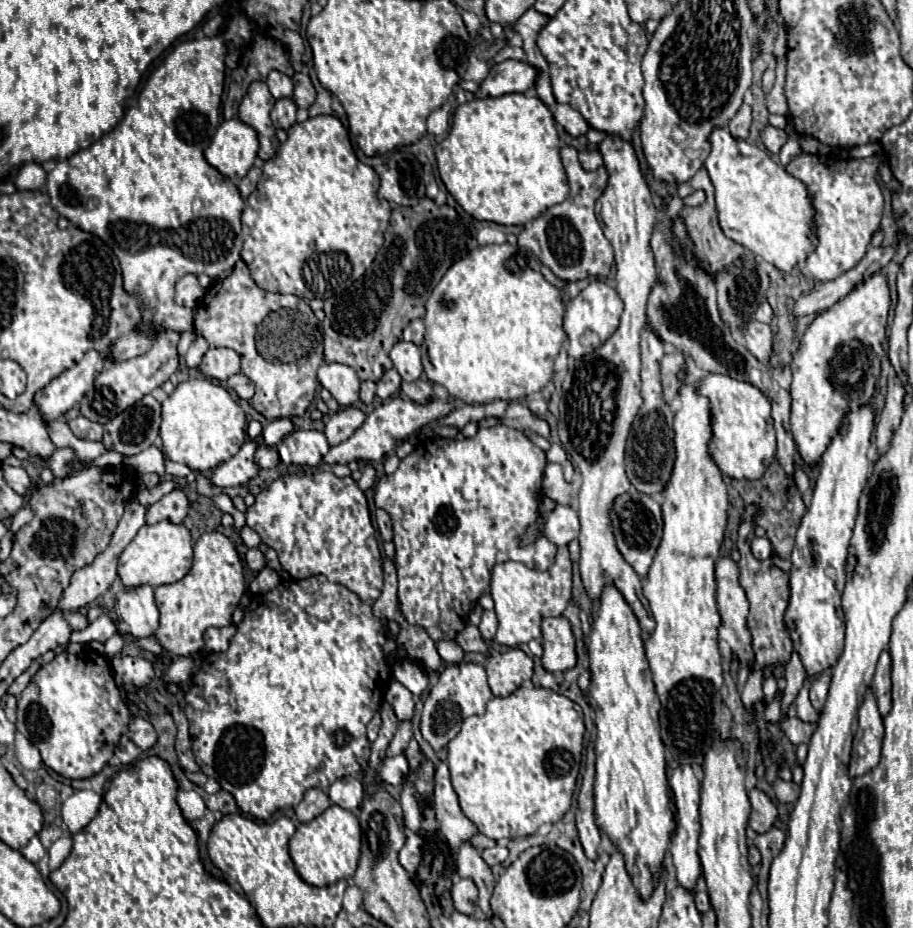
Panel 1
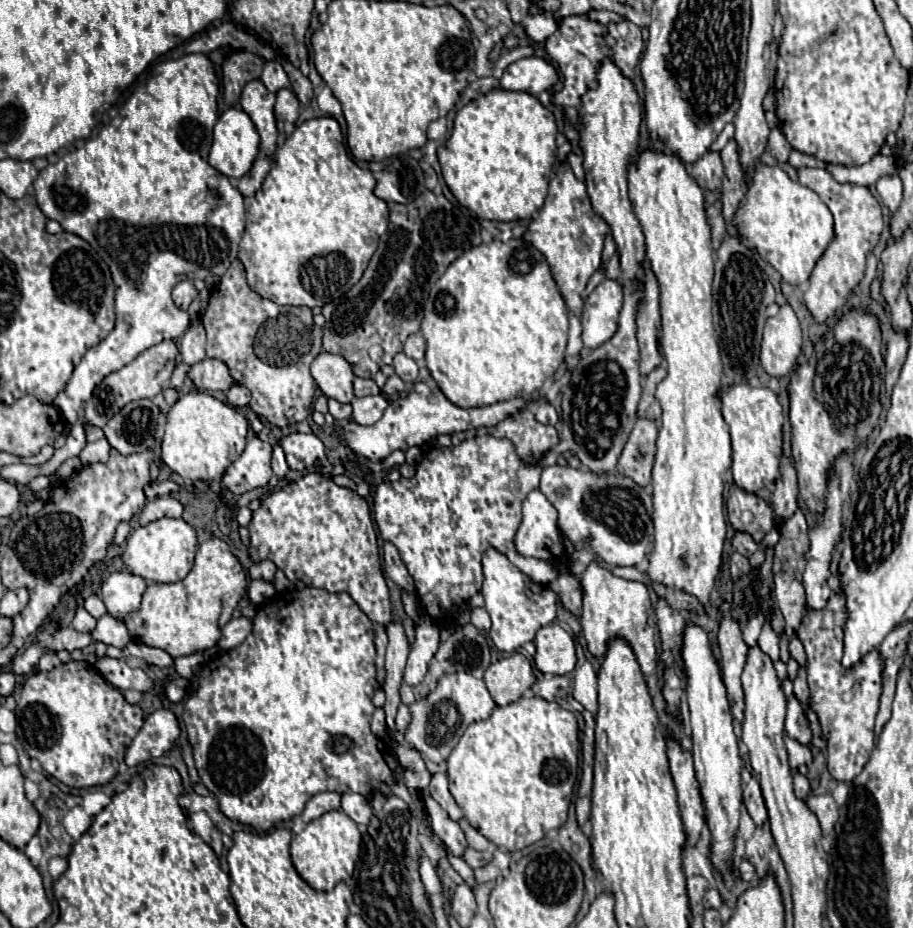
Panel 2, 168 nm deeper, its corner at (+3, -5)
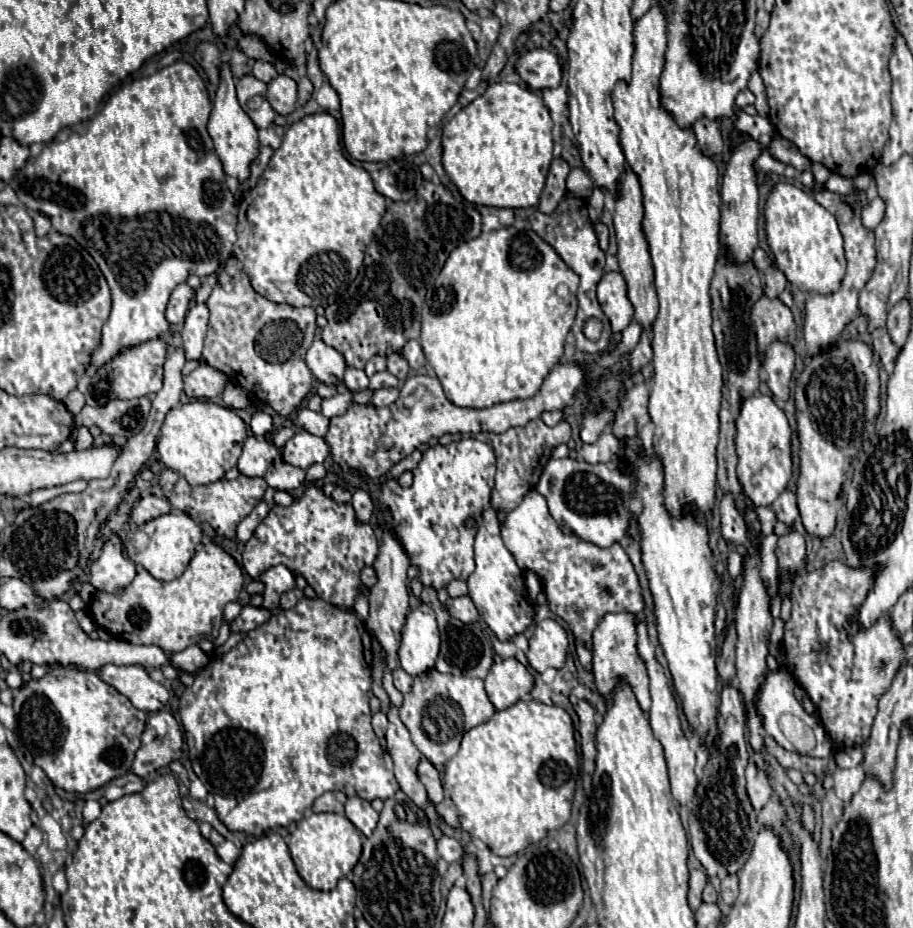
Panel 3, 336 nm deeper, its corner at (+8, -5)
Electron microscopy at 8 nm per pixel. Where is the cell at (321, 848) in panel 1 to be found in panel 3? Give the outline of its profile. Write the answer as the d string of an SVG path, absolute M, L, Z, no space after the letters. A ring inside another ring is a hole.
M309 814L287 838L287 846L305 884L323 892L333 890L337 882L353 870L361 856L359 830L343 814Z

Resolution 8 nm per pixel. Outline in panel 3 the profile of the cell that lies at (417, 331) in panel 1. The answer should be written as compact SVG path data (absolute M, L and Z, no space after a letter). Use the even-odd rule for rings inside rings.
M409 340L405 346L403 346L403 352L405 360L409 362L409 366L413 370L421 370L425 366L425 356L423 356L423 350L421 350L421 344L417 340Z

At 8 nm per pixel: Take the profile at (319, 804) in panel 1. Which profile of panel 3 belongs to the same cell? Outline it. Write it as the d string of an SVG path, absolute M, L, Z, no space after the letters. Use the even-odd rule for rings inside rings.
M325 792L323 796L319 796L311 810L313 812L335 812L335 814L343 814L343 804L345 804L347 796L343 792Z

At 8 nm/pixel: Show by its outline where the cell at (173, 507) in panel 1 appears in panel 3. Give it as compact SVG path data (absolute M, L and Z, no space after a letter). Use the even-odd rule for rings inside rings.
M145 496L141 498L139 502L133 504L133 510L131 510L131 518L137 526L157 518L157 516L163 516L163 514L169 514L171 512L171 504L167 498L157 498L157 496Z

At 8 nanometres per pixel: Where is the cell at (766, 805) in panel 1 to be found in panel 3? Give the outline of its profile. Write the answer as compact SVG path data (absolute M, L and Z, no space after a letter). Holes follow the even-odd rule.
M749 764L747 766L745 778L747 778L747 794L749 794L749 800L751 800L753 808L759 812L767 804L767 800L771 798L771 792L773 792L771 790L771 784L769 784L769 778L755 764Z

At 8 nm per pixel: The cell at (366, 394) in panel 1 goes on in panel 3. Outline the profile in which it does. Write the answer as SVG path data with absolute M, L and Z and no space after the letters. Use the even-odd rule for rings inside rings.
M347 368L345 370L345 378L343 378L343 384L349 392L357 394L357 392L363 392L369 388L369 378L365 376L363 370L357 370L357 368Z

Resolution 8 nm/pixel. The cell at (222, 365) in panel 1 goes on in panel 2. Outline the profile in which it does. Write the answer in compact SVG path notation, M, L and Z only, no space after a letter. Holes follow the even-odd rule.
M204 358L202 362L194 364L190 368L188 376L192 378L192 382L198 390L206 390L206 392L214 392L214 390L228 392L230 386L234 384L230 372L226 370L226 364L214 360L214 358Z

